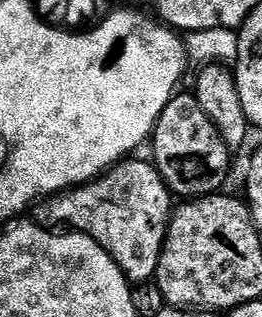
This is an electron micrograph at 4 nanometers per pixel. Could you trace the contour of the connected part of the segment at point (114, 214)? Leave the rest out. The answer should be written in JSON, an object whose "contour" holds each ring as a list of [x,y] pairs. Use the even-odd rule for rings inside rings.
{"contour":[[[124,158],[113,168],[107,169],[102,176],[97,176],[87,184],[79,184],[75,188],[67,188],[64,192],[56,192],[54,196],[40,199],[34,205],[34,223],[42,224],[52,230],[67,229],[80,232],[93,242],[97,242],[117,262],[117,266],[127,277],[135,282],[147,282],[157,270],[157,262],[163,253],[163,240],[167,237],[167,222],[173,211],[173,193],[159,174],[154,163],[136,158]]]}

